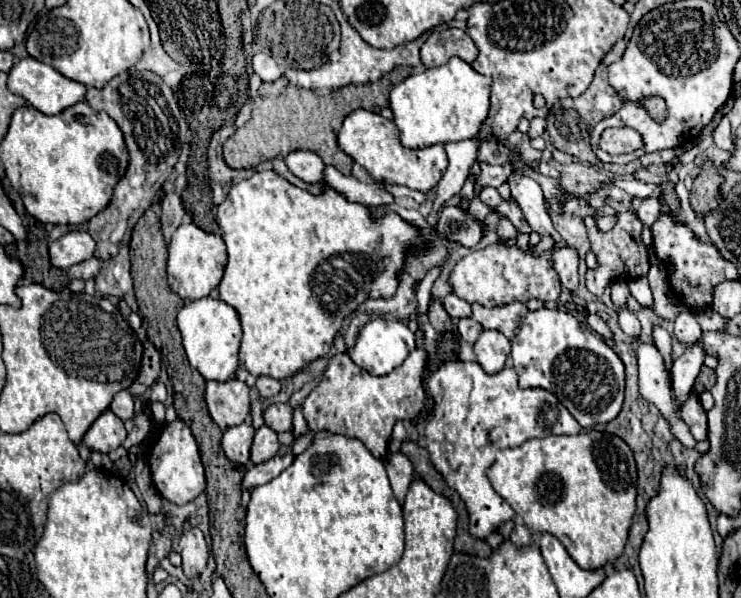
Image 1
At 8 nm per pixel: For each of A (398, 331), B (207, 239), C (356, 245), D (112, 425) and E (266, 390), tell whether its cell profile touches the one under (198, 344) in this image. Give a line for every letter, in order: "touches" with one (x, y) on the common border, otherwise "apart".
A: apart
B: touches (197, 299)
C: touches (240, 324)
D: apart
E: apart

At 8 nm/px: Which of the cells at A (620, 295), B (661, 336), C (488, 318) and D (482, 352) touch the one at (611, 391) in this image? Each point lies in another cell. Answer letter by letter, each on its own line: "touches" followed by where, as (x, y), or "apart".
A: apart
B: apart
C: touches (519, 325)
D: touches (510, 350)

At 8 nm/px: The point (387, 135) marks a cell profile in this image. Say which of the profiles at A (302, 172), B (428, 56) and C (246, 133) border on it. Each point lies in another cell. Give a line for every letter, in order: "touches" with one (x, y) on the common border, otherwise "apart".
A: apart
B: apart
C: touches (344, 151)

